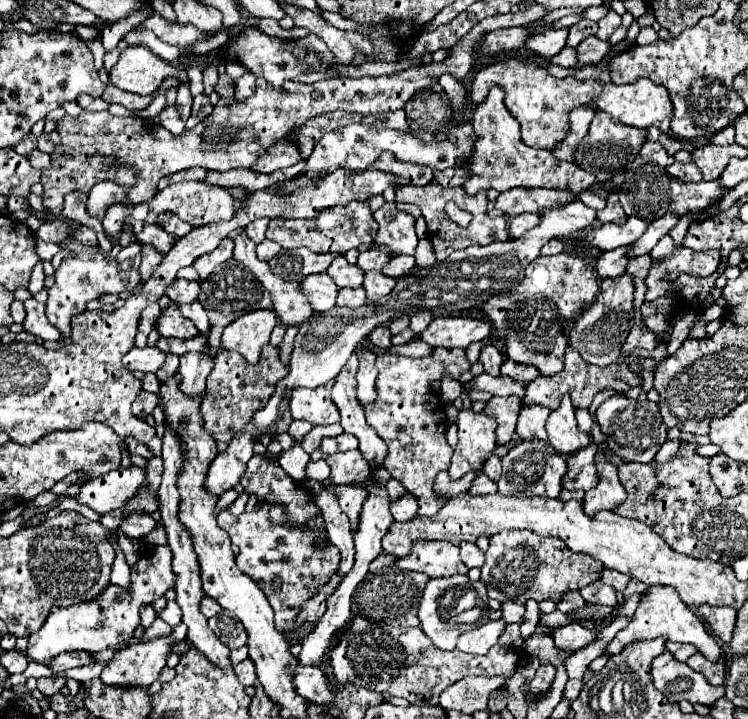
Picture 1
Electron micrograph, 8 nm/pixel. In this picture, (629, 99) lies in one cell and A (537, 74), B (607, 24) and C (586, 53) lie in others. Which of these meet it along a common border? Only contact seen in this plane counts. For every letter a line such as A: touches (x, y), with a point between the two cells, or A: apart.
A: touches (597, 96)
B: apart
C: apart

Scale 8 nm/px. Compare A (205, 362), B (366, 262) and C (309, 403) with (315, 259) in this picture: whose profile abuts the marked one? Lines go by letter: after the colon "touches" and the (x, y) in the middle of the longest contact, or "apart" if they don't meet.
A: apart
B: apart
C: apart

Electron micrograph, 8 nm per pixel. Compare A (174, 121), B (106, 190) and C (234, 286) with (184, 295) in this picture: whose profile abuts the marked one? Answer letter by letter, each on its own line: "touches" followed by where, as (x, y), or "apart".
A: apart
B: apart
C: touches (200, 290)

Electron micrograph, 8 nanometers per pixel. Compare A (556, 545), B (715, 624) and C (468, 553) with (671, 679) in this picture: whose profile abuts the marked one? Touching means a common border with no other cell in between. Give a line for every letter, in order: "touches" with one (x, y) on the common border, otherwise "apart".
A: apart
B: apart
C: apart

